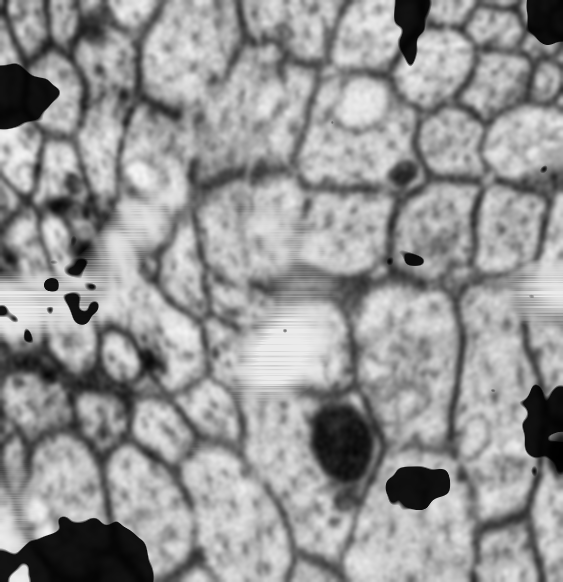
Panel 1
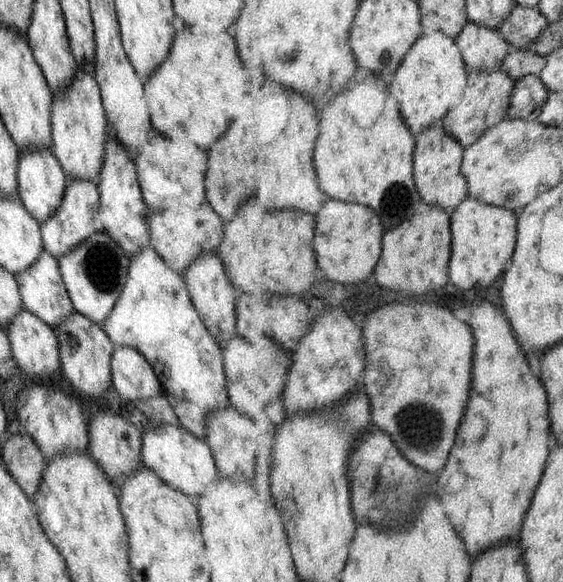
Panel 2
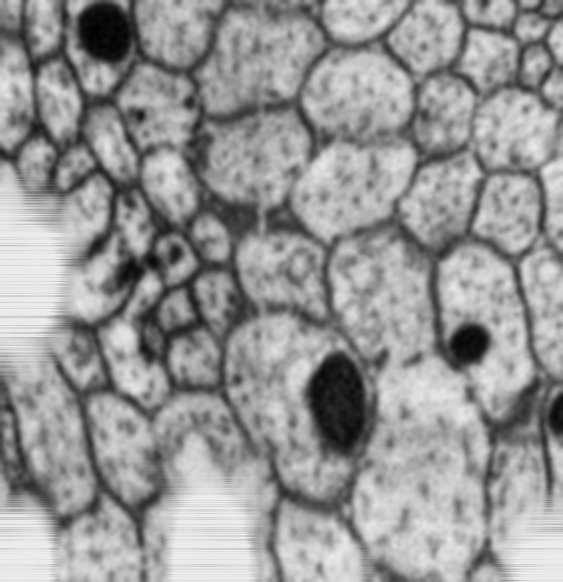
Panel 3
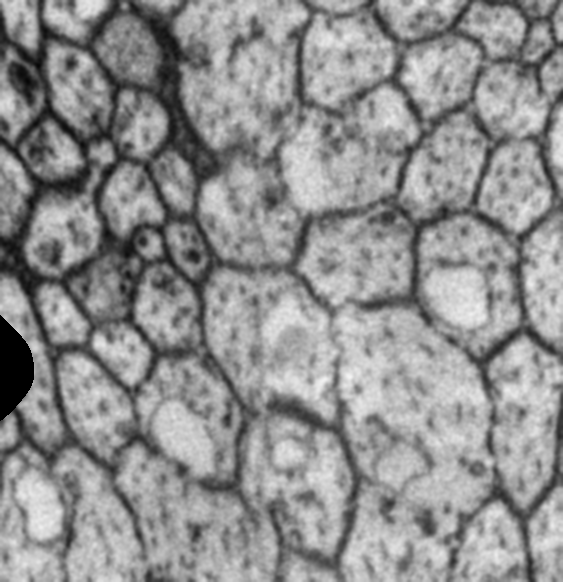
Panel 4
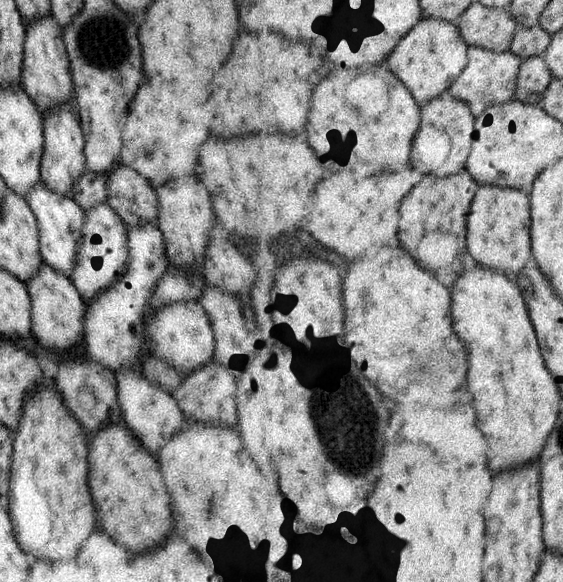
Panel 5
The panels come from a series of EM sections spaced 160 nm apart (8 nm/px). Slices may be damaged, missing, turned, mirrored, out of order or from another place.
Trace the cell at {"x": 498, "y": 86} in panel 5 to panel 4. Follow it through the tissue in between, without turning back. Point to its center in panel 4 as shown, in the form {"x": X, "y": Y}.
{"x": 503, "y": 30}

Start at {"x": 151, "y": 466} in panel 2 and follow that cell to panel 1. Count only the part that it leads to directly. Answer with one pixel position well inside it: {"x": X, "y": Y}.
{"x": 157, "y": 425}

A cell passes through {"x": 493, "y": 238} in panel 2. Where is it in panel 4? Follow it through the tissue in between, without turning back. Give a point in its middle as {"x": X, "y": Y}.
{"x": 517, "y": 192}

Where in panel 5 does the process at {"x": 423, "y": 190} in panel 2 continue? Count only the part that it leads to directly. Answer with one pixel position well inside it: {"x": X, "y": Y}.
{"x": 453, "y": 116}

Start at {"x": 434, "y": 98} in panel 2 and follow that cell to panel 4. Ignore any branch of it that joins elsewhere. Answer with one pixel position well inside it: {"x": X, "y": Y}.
{"x": 420, "y": 4}

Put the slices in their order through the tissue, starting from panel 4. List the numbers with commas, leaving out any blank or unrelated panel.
4, 3, 5, 1, 2

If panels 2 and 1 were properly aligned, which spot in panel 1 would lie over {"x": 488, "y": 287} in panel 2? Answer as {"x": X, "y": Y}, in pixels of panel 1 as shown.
{"x": 503, "y": 281}

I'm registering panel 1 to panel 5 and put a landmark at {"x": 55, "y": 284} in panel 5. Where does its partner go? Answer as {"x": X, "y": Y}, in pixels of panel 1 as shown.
{"x": 51, "y": 272}

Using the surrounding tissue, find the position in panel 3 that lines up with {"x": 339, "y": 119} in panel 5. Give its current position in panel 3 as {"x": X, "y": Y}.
{"x": 338, "y": 110}

